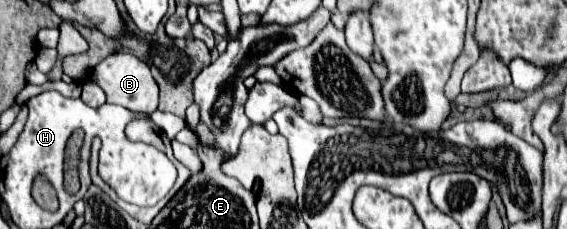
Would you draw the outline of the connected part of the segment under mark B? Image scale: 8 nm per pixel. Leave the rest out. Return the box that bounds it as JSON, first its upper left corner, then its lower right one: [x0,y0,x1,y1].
[92,55,158,113]

